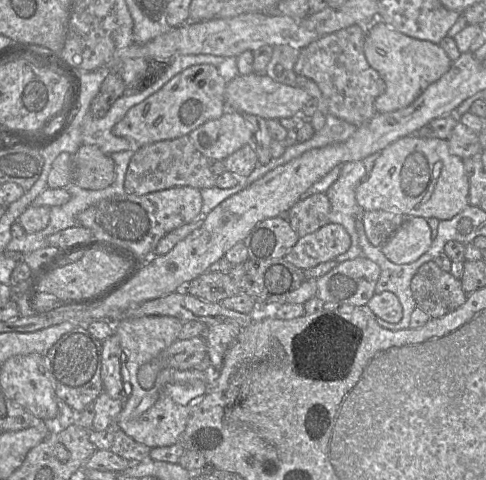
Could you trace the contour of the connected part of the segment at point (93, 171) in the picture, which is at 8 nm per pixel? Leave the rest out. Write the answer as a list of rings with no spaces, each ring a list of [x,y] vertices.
[[[82,145],[73,155],[73,183],[81,188],[99,190],[113,183],[115,163],[96,145]]]

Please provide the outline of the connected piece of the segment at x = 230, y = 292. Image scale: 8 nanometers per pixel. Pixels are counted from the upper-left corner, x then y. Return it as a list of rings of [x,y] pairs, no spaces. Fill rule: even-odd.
[[[207,271],[189,282],[183,290],[201,300],[213,303],[220,303],[239,293],[228,274],[211,271]]]

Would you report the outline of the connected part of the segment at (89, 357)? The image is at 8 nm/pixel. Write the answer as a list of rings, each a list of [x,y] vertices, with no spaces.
[[[82,326],[65,333],[47,353],[56,396],[70,406],[75,414],[81,413],[103,392],[101,356],[102,342]]]

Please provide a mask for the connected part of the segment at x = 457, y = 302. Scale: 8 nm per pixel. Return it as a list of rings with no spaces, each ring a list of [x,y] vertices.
[[[435,261],[420,266],[411,280],[411,291],[416,307],[430,318],[439,318],[460,307],[467,294],[461,281],[442,270]]]

